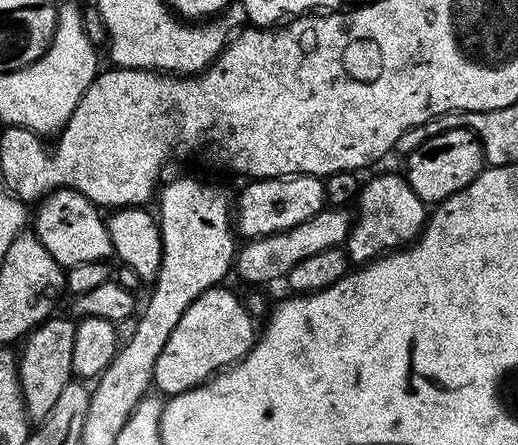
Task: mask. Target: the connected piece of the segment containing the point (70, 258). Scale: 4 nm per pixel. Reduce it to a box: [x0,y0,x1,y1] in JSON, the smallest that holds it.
[35,189,114,270]

